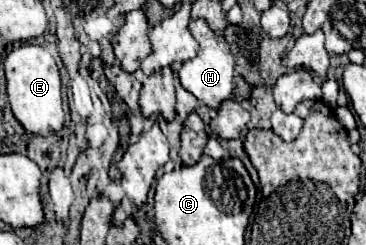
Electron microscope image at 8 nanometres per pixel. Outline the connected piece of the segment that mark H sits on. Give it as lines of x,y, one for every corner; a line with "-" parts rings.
196,19
190,21
190,33
194,35
194,39
200,43
200,49
196,53
194,59
186,61
178,73
180,83
186,91
190,91
198,101
206,103
210,109
218,109
222,101
226,101
234,89
232,83
232,73
234,73
234,57
230,53
228,43
224,41
224,37
218,37
204,19

